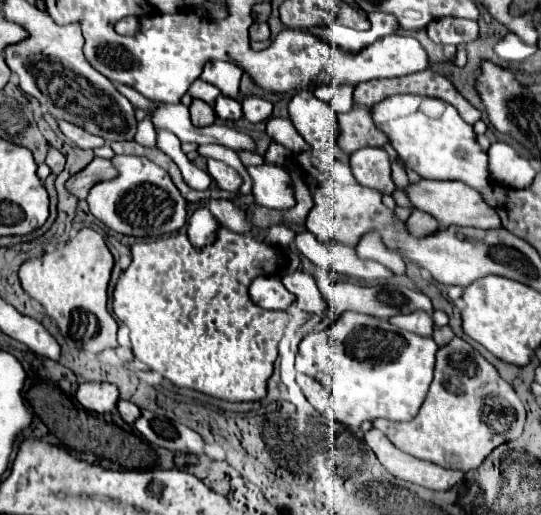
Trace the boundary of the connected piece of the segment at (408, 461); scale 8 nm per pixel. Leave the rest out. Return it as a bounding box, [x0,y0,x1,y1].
[364,428,464,490]

